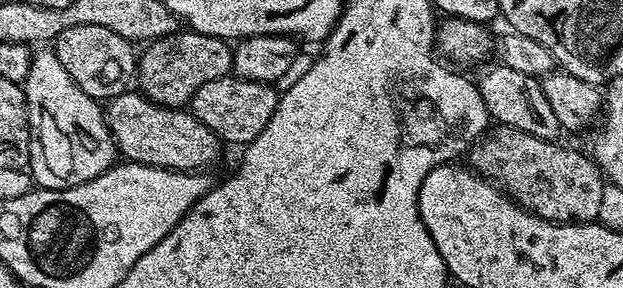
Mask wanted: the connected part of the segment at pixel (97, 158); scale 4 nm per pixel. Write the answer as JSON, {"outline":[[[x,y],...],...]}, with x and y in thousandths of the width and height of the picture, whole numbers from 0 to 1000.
{"outline":[[[59,181],[53,194],[35,306],[45,361],[45,438],[51,458],[43,583],[63,653],[111,656],[164,608],[188,569],[186,490],[162,354],[138,330],[138,316],[112,274],[106,233],[93,219],[88,181]]]}

